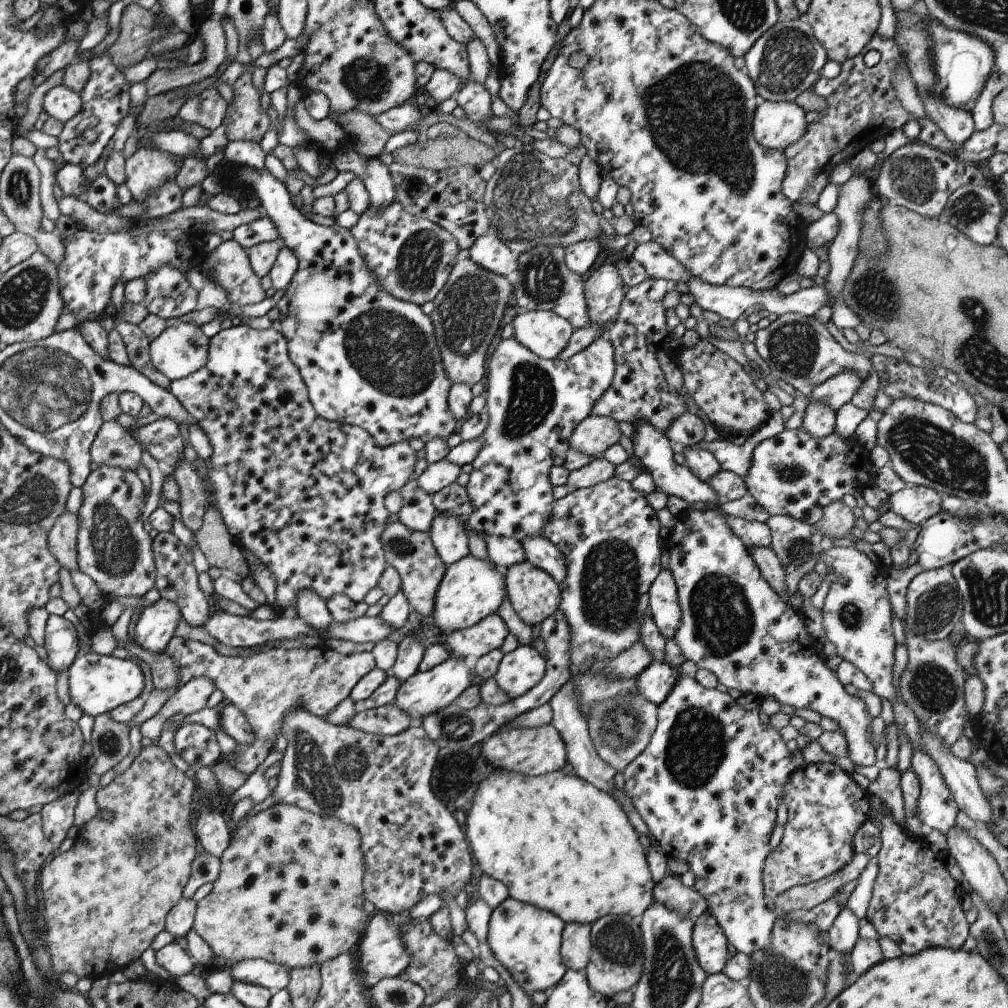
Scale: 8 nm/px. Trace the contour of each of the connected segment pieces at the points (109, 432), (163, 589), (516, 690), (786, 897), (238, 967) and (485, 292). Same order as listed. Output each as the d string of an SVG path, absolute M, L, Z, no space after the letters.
M106 421L91 446L91 460L98 466L136 471L142 460L140 443L127 430L123 421Z
M172 531L158 533L155 537L155 573L158 575L155 587L162 598L170 599L180 606L183 619L187 624L204 627L210 619L210 604L204 592L198 588L196 568L194 568L192 557L194 557L192 549Z
M518 645L512 652L503 655L496 674L493 677L497 685L508 694L510 699L513 699L528 692L528 690L536 686L544 678L546 665L547 662L544 656L534 647Z
M854 853L852 860L837 873L807 885L796 885L785 890L772 900L777 913L784 914L792 910L800 911L802 909L810 910L818 906L828 900L836 891L846 886L848 882L858 879L868 864L869 858L865 854Z
M244 959L236 963L232 970L233 982L244 981L274 990L286 989L289 985L289 966L264 959Z
M461 250L458 253L457 263L451 270L446 284L433 300L435 308L430 314L443 365L452 385L464 383L468 386L474 386L484 378L484 374L486 374L486 362L484 361L486 360L486 351L492 338L496 336L498 328L500 328L500 320L502 320L504 309L508 306L513 285L505 276L482 269L481 266L472 262L469 250Z

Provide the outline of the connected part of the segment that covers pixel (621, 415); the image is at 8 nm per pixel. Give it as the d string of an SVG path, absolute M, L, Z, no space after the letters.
M647 277L625 294L617 318L605 334L614 347L615 375L608 390L594 403L590 415L632 424L644 419L665 434L672 420L688 411L678 391L668 386L656 357L658 351L670 346L666 336L670 330L666 325L666 310L662 305L662 299L670 287L666 279Z

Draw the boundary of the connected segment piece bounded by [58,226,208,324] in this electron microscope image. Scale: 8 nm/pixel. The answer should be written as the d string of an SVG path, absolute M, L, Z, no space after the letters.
M134 226L130 234L123 231L115 234L89 232L87 228L79 227L70 232L63 240L65 248L64 260L59 264L61 297L65 300L65 310L72 311L79 324L85 320L102 318L106 304L110 301L112 287L120 279L128 282L130 279L145 276L169 264L181 270L184 274L188 269L203 270L208 252L205 250L202 234L197 229L181 231L157 231L149 233L138 232Z

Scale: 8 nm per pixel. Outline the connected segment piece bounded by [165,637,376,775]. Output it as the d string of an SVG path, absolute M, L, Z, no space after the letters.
M172 637L165 648L165 653L171 657L174 664L179 670L178 688L184 686L193 678L207 676L213 685L221 690L224 700L232 701L248 719L248 722L254 729L256 740L251 745L238 745L235 754L238 754L236 764L229 761L222 754L222 758L227 761L233 768L251 775L270 754L270 749L280 733L280 727L283 725L283 718L296 707L306 707L311 713L319 717L327 717L334 709L347 700L350 696L350 690L355 688L354 684L359 682L371 672L375 666L375 655L371 652L356 652L350 656L342 656L338 652L334 652L330 646L328 650L324 647L295 648L283 649L273 648L267 652L256 654L252 657L230 657L218 653L212 646L191 639L182 637Z

